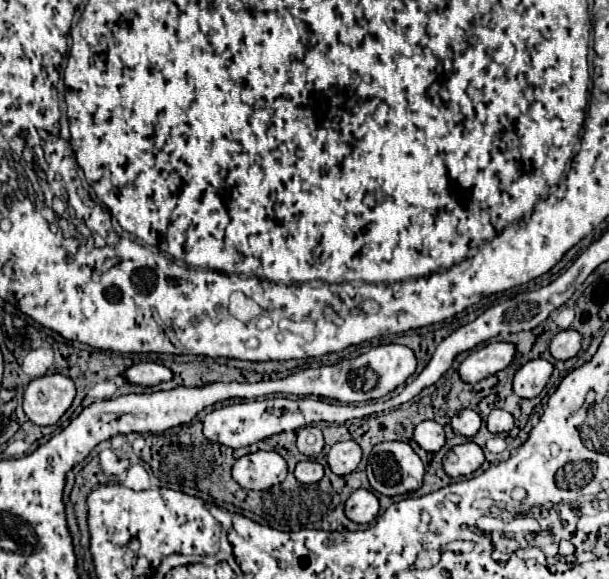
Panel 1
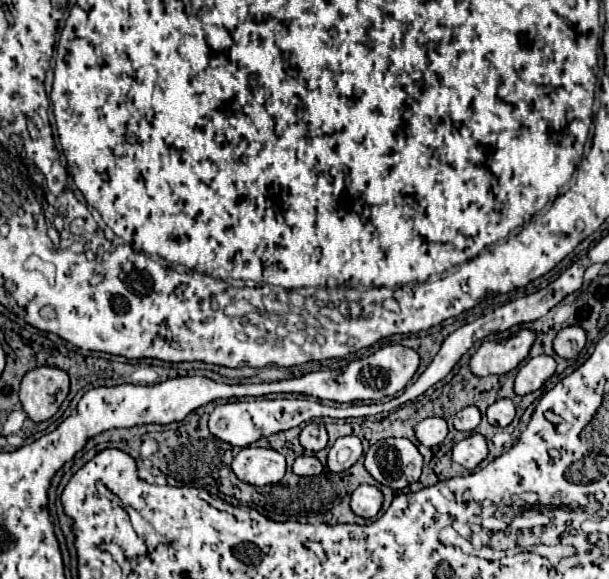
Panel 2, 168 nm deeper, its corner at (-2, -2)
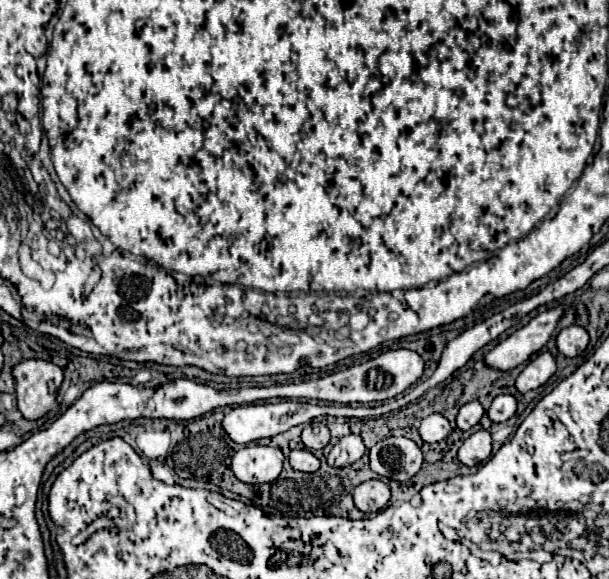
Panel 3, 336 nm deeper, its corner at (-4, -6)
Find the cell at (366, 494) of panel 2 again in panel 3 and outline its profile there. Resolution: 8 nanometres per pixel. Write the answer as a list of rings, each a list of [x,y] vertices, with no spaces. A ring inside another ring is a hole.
[[[366,480],[352,490],[352,496],[358,510],[366,514],[374,514],[388,504],[390,488],[382,480]]]

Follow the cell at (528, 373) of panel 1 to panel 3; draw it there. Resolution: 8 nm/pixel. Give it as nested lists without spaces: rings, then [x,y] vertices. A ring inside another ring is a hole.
[[[540,352],[520,372],[520,376],[516,378],[516,388],[522,394],[528,392],[528,390],[534,390],[534,388],[542,386],[554,372],[556,372],[556,362],[554,362],[552,354],[550,352]]]

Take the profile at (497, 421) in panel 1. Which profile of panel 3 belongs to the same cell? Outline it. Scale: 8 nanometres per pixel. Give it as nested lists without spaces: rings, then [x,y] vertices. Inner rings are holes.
[[[510,394],[496,396],[488,408],[488,416],[492,422],[506,422],[516,412],[516,398]]]

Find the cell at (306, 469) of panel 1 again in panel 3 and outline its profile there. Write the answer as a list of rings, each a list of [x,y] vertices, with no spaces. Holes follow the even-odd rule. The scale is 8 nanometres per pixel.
[[[292,450],[290,456],[290,466],[294,470],[300,470],[300,472],[316,472],[320,468],[320,460],[310,452],[310,450]]]

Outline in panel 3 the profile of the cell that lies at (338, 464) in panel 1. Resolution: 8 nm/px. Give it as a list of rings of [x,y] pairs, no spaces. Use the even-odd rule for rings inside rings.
[[[348,434],[344,438],[338,440],[338,444],[330,450],[328,454],[328,464],[334,468],[342,468],[348,464],[354,464],[356,460],[362,458],[362,454],[366,452],[364,442],[358,434]]]

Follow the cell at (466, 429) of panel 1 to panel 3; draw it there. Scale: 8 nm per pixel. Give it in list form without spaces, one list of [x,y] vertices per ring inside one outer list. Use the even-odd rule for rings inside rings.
[[[472,400],[460,408],[460,412],[456,416],[456,424],[460,430],[470,430],[472,426],[476,426],[480,422],[482,414],[484,414],[482,404],[478,400]]]

